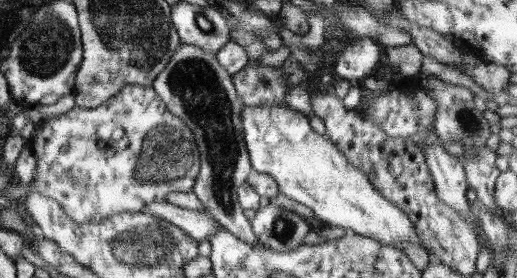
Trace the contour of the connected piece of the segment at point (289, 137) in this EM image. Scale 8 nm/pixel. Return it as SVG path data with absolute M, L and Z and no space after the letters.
M261 103L254 107L245 105L241 118L253 170L272 176L281 194L310 208L327 225L342 226L349 233L401 250L401 240L417 242L425 248L409 217L389 202L361 170L348 162L327 135L313 131L305 113L283 105Z

